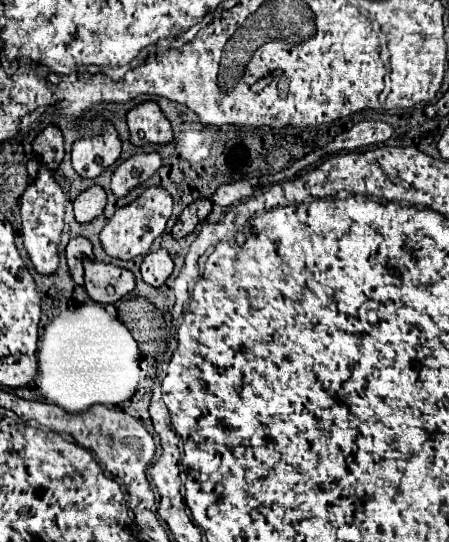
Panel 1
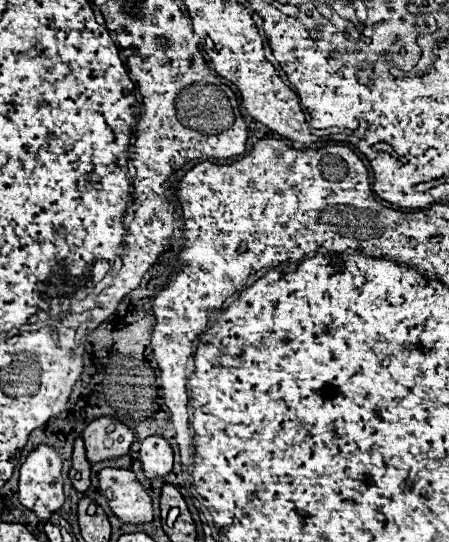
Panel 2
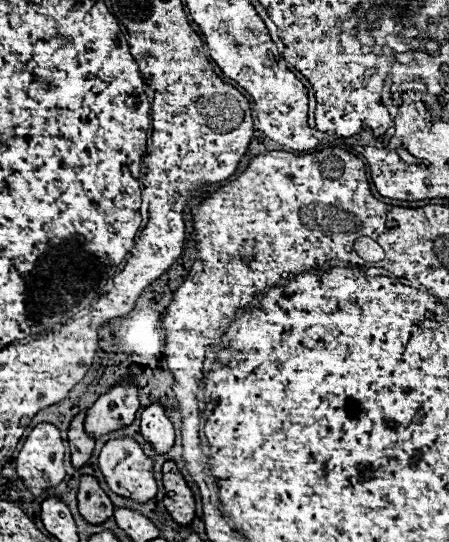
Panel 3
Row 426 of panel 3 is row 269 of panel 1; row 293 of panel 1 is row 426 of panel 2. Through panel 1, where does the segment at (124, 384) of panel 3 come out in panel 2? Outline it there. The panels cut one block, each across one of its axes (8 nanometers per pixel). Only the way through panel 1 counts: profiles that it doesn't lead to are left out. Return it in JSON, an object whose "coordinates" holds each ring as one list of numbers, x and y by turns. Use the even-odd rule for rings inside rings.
{"coordinates":[[100,416,88,424,82,438,86,444,86,456,94,464,128,454,130,444,134,442,134,432,114,416]]}

